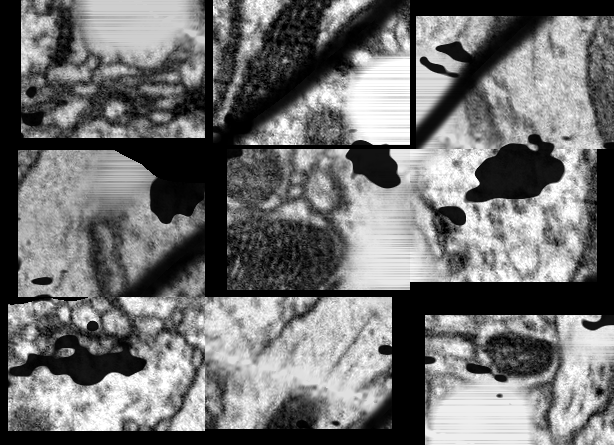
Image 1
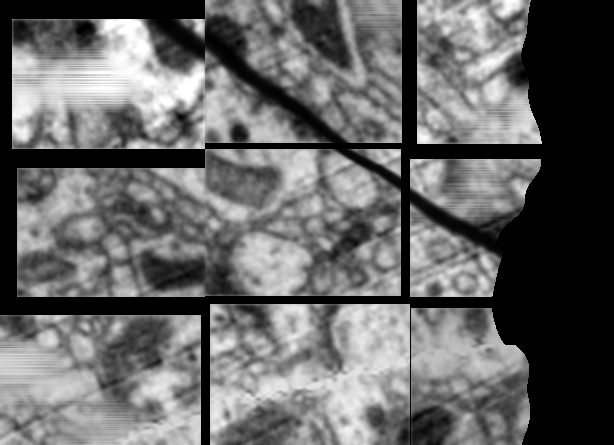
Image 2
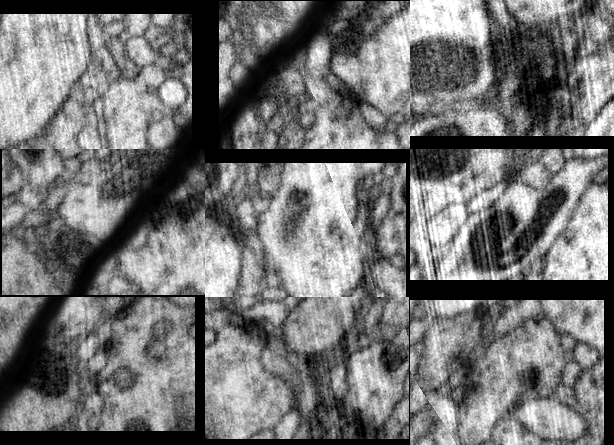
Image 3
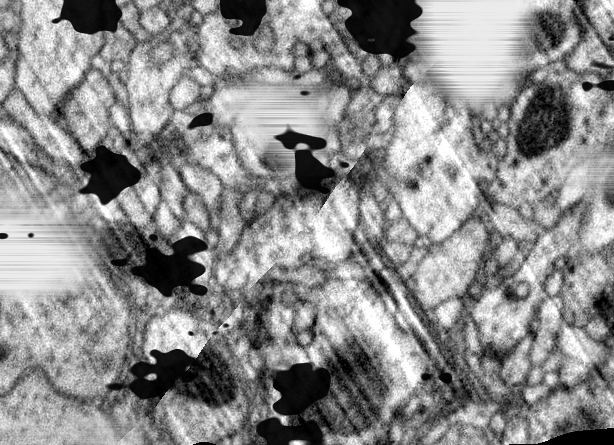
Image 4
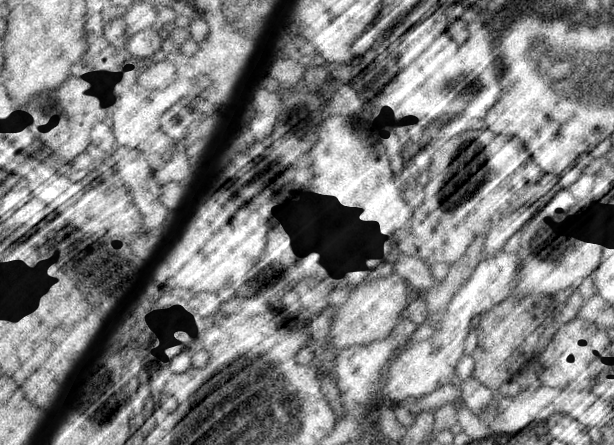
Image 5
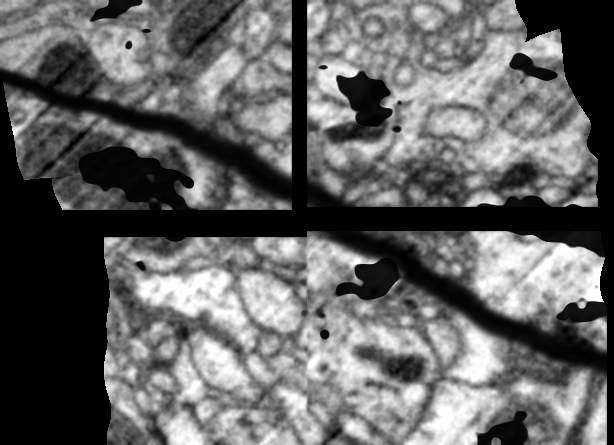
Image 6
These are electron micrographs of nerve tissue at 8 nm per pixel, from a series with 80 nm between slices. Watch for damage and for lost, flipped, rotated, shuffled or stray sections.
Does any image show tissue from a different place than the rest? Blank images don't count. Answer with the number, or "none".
1

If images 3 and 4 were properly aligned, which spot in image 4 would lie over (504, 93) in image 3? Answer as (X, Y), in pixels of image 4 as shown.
(596, 48)

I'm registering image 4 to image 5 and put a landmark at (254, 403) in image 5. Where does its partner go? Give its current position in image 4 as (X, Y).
(364, 368)

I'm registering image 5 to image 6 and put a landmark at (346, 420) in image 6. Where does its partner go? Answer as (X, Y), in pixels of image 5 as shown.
(512, 226)

